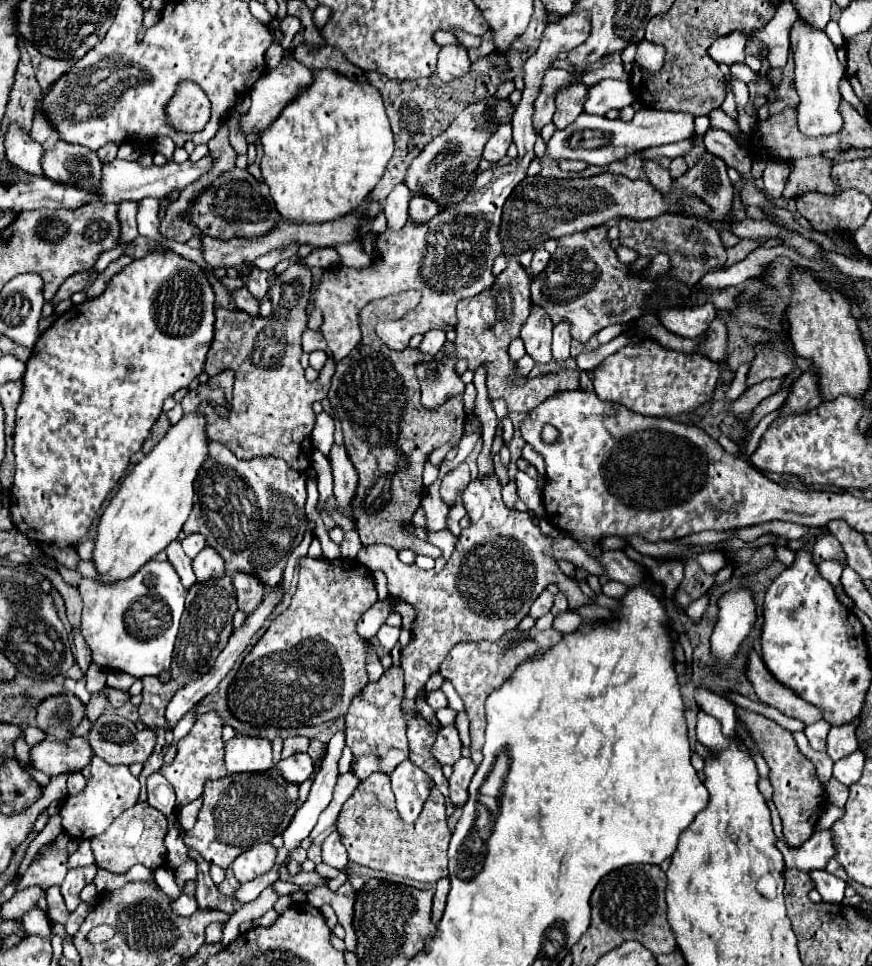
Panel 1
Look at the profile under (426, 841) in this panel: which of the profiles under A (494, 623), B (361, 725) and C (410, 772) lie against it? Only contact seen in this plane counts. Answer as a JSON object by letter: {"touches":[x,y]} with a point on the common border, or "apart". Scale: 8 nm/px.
{"A":{"touches":[444,799]},"B":{"touches":[375,771]},"C":{"touches":[396,806]}}

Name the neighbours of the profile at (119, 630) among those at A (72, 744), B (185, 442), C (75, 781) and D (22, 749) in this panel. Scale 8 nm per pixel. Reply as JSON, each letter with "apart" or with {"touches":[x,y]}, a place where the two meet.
{"A":"apart","B":{"touches":[124,579]},"C":"apart","D":"apart"}

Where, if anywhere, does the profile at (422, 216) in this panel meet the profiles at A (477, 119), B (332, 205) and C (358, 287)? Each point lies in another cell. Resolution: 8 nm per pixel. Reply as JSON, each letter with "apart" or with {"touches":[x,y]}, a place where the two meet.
{"A":{"touches":[428,199]},"B":"apart","C":{"touches":[423,223]}}

